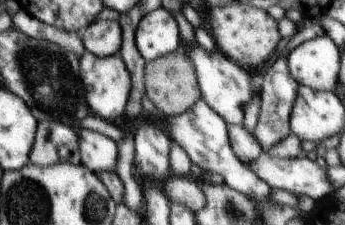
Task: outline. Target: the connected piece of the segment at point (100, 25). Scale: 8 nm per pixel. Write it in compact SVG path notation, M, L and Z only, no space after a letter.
M98 20L81 35L85 50L99 57L115 55L122 46L123 34L117 20Z

